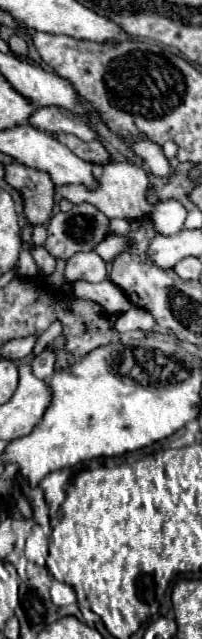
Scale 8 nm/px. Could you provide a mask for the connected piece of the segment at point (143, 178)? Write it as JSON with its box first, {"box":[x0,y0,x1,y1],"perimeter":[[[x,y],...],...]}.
{"box":[59,162,153,222],"perimeter":[[[109,162],[103,168],[103,176],[99,178],[99,190],[95,190],[95,194],[91,194],[91,190],[83,190],[83,186],[61,186],[59,190],[61,190],[61,196],[73,204],[89,202],[109,218],[123,218],[123,220],[135,222],[135,220],[147,218],[153,210],[153,206],[147,202],[147,196],[145,196],[147,188],[149,188],[149,180],[141,166]]]}

